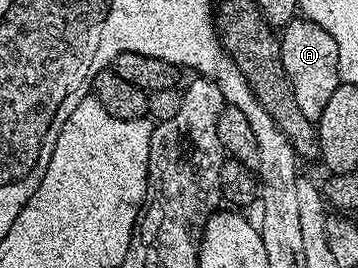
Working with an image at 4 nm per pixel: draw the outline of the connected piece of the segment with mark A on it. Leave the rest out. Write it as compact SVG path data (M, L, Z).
M296 16L294 21L282 26L278 34L281 63L285 63L285 75L289 75L289 83L293 83L293 95L297 98L297 107L305 119L318 122L321 111L325 111L333 91L341 84L337 67L337 43L333 43L333 35L325 31L325 27L317 27L317 23L308 21L306 17Z

